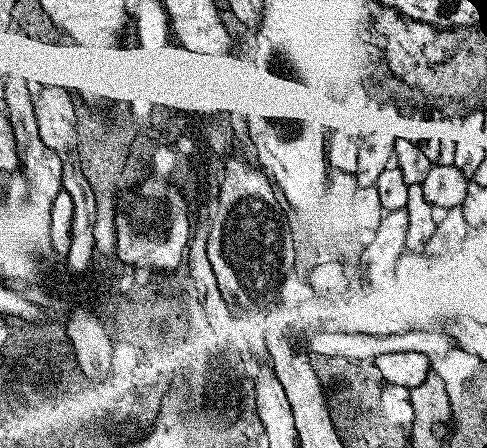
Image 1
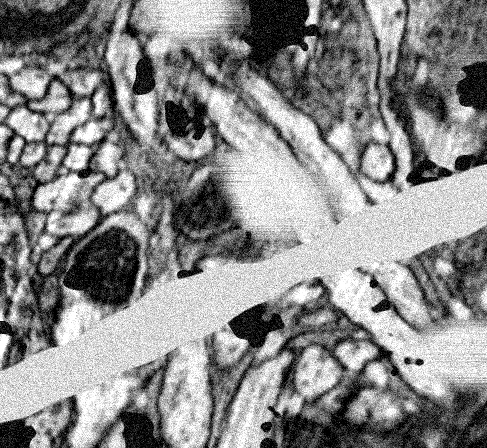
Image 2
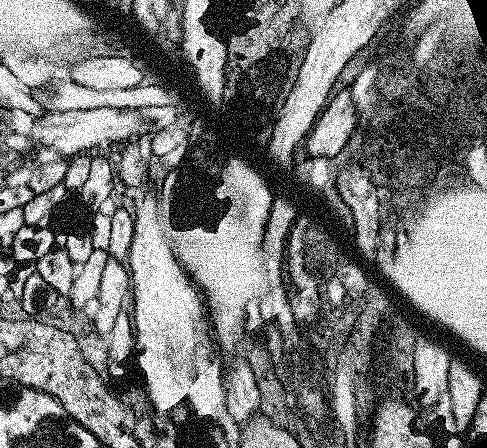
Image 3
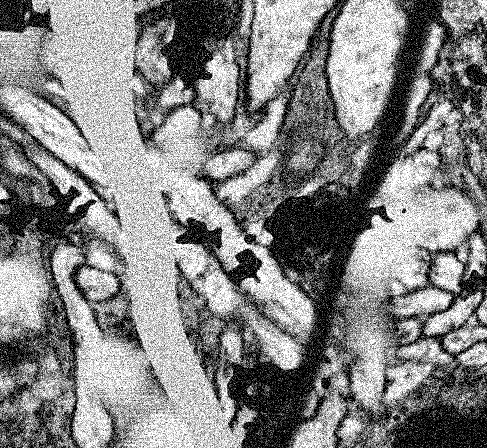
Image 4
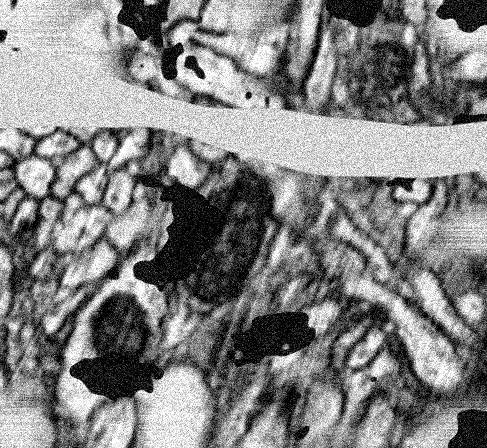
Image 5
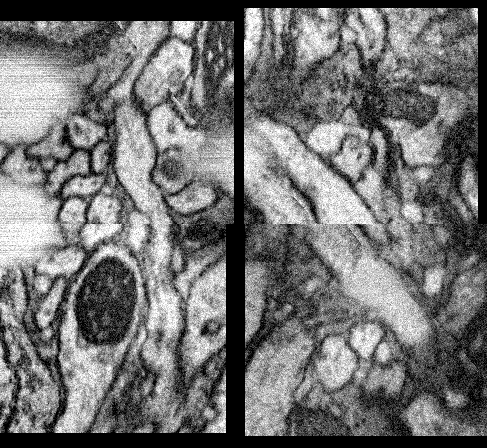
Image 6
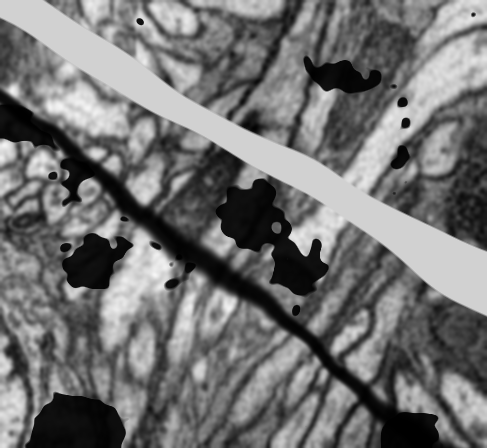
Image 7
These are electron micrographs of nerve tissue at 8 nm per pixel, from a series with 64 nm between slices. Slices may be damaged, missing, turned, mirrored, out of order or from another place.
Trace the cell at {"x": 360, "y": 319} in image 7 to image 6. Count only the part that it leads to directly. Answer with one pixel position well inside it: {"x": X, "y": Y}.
{"x": 364, "y": 336}

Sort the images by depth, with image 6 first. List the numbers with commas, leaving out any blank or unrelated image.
6, 2, 4, 5, 1, 3, 7

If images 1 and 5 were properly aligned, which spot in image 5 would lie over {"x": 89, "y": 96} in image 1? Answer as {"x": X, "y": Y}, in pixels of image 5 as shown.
{"x": 275, "y": 440}

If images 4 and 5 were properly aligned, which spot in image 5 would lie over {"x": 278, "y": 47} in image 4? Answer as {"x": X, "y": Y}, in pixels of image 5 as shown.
{"x": 260, "y": 438}

